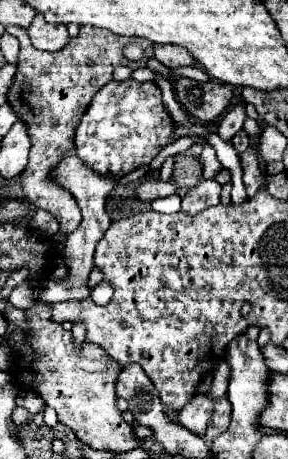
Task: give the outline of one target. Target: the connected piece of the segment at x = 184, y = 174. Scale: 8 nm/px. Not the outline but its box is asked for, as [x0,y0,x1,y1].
[171,152,203,194]

